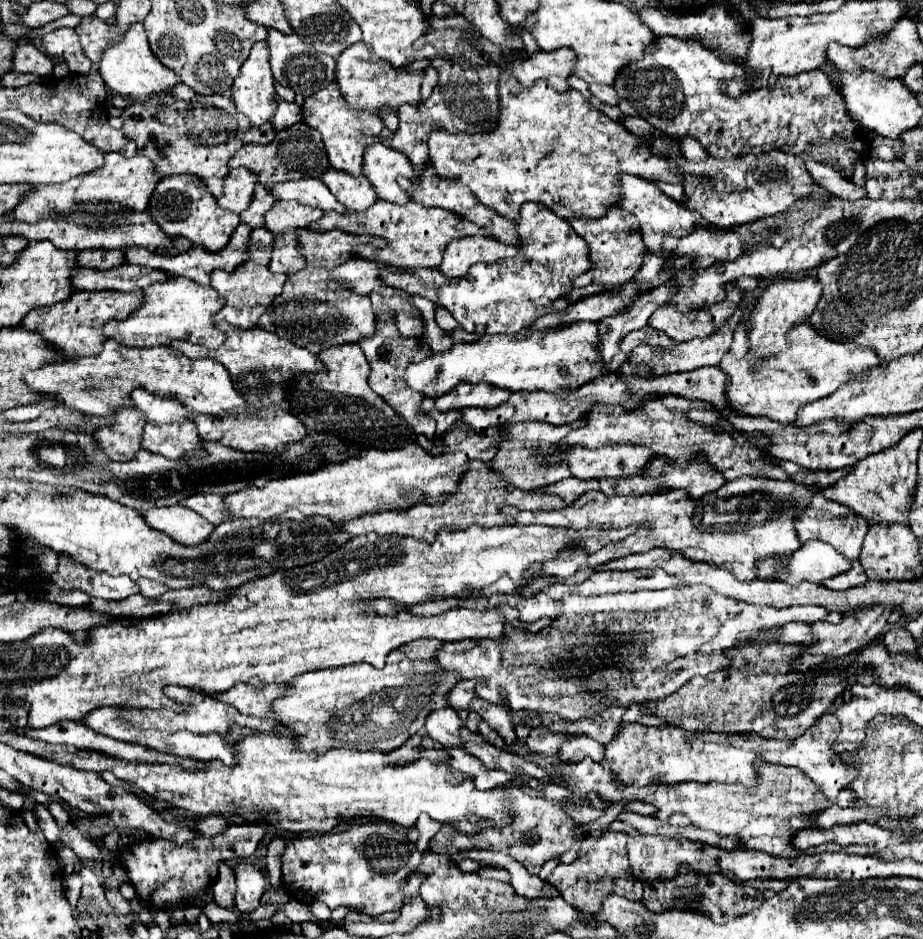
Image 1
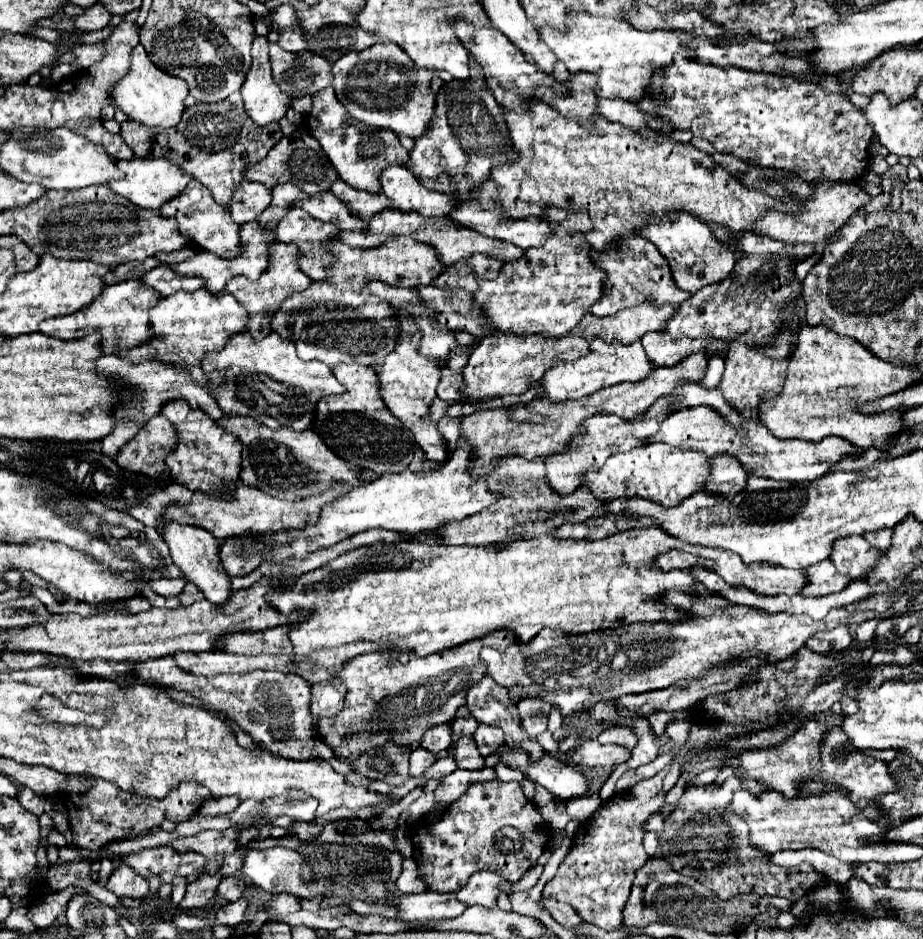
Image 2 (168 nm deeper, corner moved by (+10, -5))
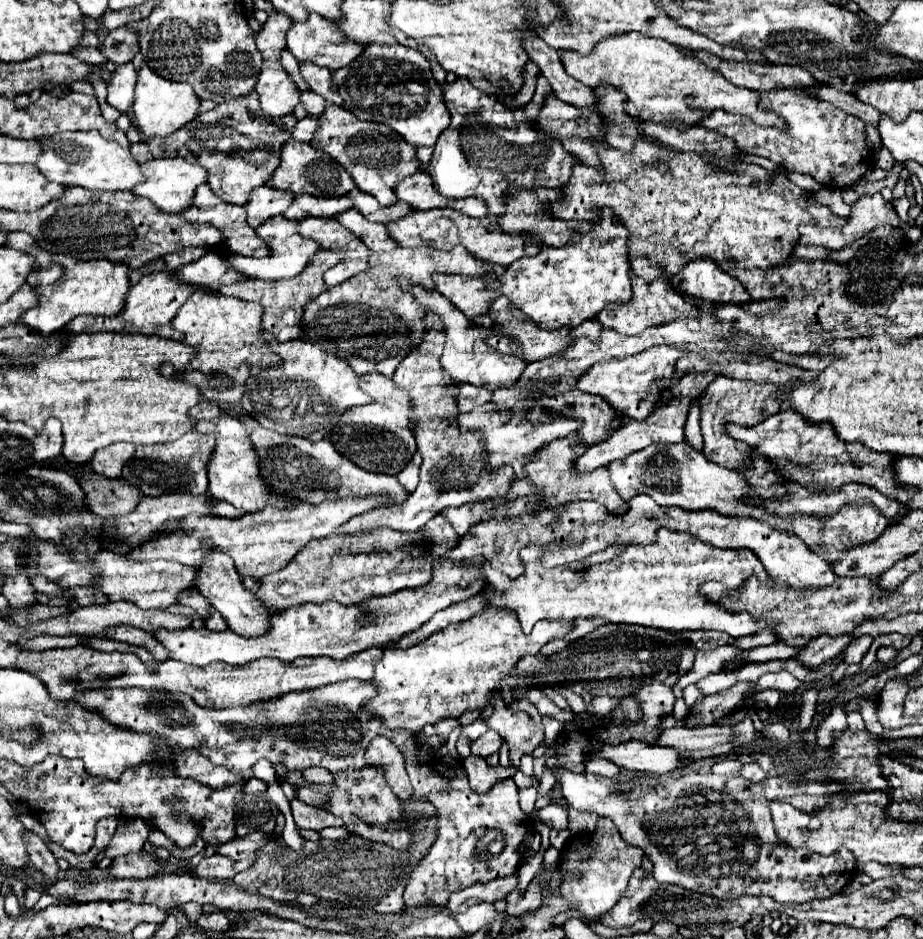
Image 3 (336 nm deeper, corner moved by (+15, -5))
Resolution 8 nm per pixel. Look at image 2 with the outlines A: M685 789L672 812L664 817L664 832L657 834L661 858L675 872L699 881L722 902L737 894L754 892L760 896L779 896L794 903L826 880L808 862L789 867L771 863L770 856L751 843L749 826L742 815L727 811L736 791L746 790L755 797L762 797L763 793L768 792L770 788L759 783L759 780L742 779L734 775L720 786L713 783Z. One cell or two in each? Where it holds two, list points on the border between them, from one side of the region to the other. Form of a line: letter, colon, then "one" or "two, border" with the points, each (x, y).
A: one

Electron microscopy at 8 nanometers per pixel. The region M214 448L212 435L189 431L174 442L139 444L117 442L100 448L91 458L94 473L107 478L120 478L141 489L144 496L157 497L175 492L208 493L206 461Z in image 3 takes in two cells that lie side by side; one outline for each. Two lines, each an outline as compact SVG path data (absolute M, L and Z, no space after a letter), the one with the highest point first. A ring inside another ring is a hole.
M189 431L174 442L136 445L133 457L123 467L126 483L141 489L144 496L157 497L175 492L208 493L206 461L214 448L212 435L198 435Z
M117 442L100 448L91 458L90 466L94 473L107 478L122 477L122 470L135 453L136 445L129 442Z

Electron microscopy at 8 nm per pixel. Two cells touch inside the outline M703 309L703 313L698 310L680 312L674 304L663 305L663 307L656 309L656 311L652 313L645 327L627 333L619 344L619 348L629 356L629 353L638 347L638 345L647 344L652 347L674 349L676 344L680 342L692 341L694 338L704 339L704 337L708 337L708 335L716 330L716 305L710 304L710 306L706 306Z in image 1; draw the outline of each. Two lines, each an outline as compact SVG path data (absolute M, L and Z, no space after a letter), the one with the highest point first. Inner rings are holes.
M674 304L663 305L652 313L647 325L662 331L677 344L694 338L704 339L716 330L716 305L703 309L703 313L698 310L680 312Z
M645 325L645 327L627 333L619 344L619 348L629 356L629 353L633 349L643 344L651 345L652 347L661 347L663 349L674 349L677 343L669 339L662 331Z

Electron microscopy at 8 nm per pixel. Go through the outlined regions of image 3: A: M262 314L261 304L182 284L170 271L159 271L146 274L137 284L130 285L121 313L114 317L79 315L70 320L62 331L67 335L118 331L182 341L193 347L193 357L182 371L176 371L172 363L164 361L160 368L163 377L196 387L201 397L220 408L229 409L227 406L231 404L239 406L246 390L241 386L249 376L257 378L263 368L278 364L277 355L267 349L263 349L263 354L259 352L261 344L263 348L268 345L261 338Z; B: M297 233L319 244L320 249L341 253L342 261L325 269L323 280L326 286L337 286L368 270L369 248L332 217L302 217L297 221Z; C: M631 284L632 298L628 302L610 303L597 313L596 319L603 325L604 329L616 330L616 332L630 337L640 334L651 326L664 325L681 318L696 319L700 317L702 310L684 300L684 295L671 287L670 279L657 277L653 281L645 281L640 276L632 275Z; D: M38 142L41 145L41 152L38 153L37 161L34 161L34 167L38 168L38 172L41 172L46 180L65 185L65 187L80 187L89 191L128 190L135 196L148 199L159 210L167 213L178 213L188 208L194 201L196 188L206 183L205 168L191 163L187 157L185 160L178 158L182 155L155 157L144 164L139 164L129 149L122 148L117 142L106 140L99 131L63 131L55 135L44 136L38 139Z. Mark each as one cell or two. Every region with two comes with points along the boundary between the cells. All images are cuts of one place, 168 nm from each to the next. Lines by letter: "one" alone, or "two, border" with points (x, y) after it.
A: two, border (197, 289), (184, 301), (169, 321), (169, 326), (181, 333), (182, 340)
B: one
C: one
D: two, border (139, 164), (139, 170), (144, 178), (129, 190)

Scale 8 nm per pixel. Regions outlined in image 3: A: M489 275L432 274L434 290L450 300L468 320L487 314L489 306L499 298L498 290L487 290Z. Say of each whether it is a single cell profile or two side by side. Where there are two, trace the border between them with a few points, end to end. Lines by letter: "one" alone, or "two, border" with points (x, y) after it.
A: one

